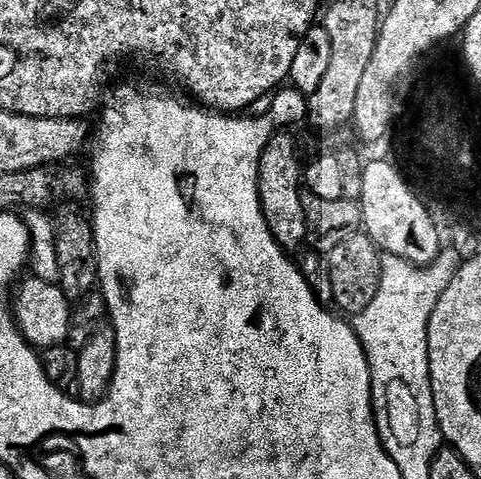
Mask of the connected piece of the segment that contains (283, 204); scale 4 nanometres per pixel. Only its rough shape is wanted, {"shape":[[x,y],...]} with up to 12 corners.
{"shape":[[289,133],[261,147],[257,188],[286,253],[309,238],[303,162]]}

